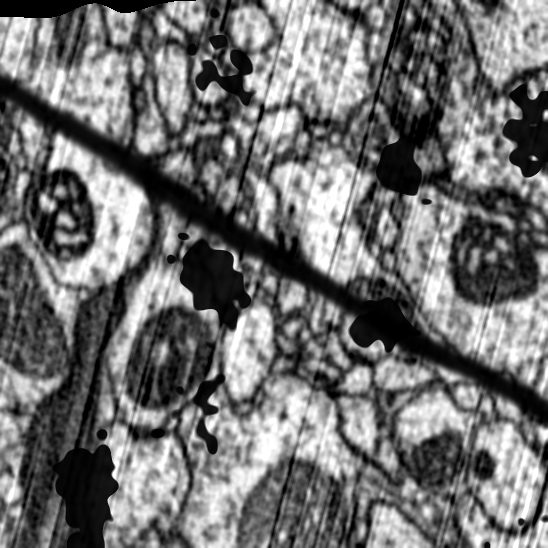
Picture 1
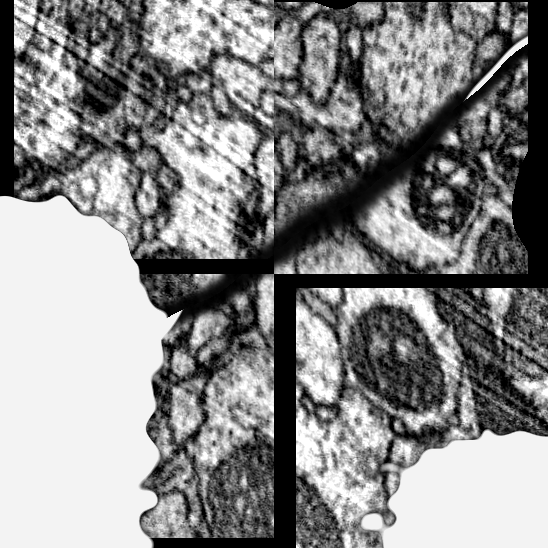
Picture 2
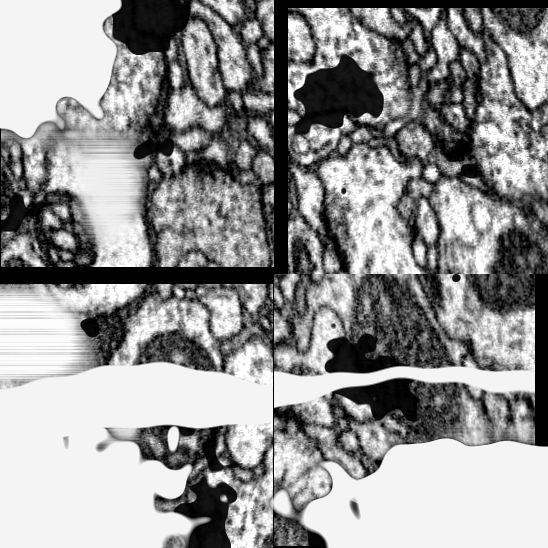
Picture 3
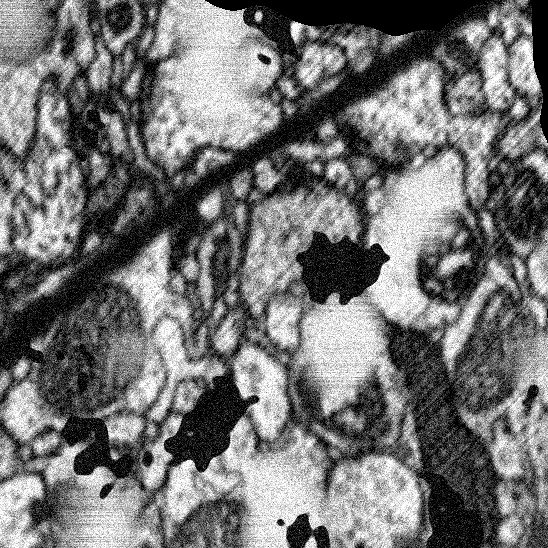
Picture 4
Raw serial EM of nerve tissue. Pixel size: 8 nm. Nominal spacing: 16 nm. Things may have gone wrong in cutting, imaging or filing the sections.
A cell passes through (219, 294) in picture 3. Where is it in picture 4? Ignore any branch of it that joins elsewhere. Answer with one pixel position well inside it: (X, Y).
(283, 310)

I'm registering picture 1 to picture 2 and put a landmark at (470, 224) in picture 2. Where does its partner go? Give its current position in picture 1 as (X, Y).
(39, 250)

